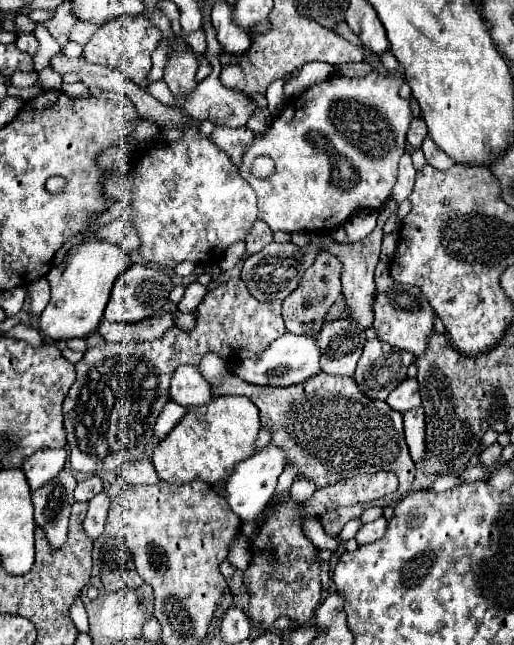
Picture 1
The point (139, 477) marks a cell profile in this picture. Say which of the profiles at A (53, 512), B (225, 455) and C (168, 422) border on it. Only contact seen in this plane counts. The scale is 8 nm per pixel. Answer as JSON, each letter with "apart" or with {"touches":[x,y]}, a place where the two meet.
{"A":"apart","B":{"touches":[154,467]},"C":"apart"}

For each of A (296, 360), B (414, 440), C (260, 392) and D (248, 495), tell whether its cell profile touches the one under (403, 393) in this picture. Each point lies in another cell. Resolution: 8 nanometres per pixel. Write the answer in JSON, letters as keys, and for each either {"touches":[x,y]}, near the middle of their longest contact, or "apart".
{"A":"apart","B":{"touches":[411,409]},"C":{"touches":[392,408]},"D":"apart"}

